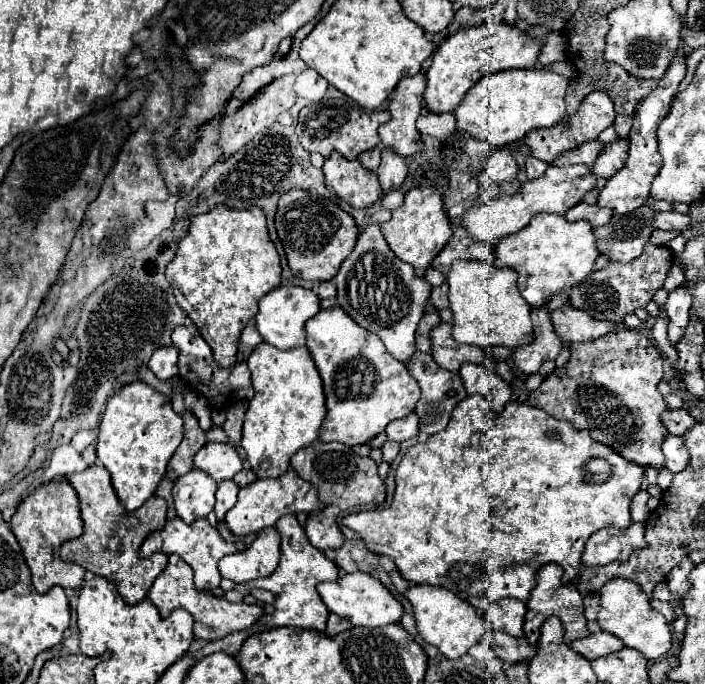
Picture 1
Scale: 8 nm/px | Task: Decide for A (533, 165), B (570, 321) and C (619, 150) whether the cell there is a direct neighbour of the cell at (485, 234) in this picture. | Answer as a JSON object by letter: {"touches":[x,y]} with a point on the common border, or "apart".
{"A":{"touches":[540,174]},"B":"apart","C":{"touches":[594,172]}}

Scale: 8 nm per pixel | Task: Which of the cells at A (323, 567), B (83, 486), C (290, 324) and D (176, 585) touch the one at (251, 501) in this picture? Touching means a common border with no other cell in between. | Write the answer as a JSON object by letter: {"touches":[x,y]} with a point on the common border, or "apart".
{"A":{"touches":[283,516]},"B":"apart","C":"apart","D":"apart"}

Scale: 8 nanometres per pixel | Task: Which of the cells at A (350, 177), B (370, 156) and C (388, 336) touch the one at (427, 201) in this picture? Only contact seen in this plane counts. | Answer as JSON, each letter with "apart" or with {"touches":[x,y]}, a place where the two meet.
{"A":"apart","B":"apart","C":{"touches":[398,256]}}

